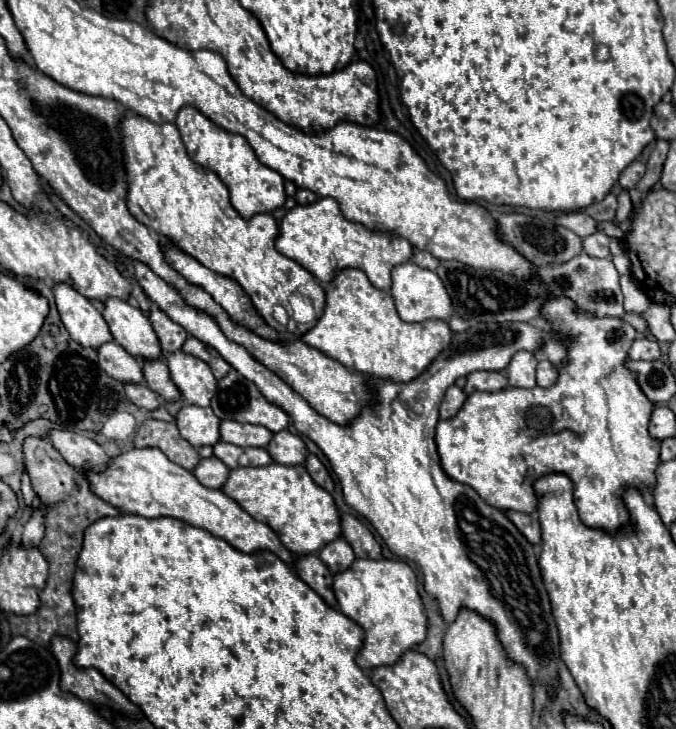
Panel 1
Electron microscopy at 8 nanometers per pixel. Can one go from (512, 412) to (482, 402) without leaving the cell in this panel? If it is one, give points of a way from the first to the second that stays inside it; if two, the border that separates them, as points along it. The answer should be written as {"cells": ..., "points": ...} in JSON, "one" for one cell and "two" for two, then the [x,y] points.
{"cells":"one","points":[[493,401]]}

